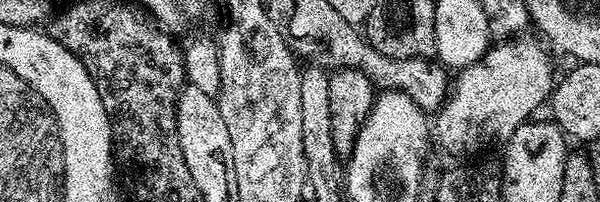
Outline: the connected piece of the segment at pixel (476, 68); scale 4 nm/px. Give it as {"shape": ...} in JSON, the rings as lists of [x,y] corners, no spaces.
{"shape":[[[509,39],[493,44],[473,65],[455,74],[448,96],[435,114],[436,121],[434,117],[435,144],[437,141],[448,153],[480,153],[490,148],[492,141],[507,141],[508,134],[551,98],[554,76],[549,50],[539,40],[524,40]]]}

